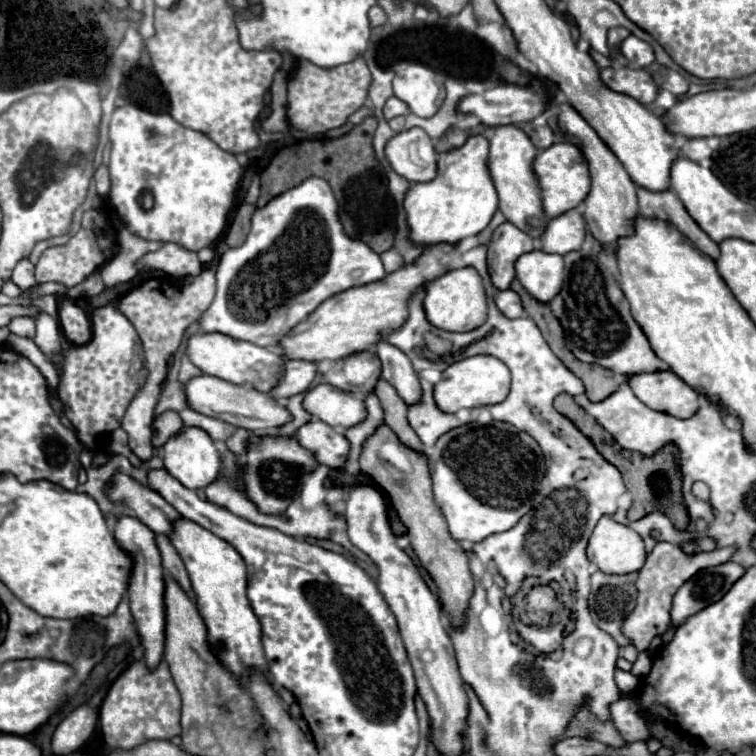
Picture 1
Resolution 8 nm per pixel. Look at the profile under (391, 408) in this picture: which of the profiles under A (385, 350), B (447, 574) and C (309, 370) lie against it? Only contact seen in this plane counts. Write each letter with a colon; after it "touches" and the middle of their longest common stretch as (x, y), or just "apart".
A: touches (394, 389)
B: touches (391, 430)
C: apart

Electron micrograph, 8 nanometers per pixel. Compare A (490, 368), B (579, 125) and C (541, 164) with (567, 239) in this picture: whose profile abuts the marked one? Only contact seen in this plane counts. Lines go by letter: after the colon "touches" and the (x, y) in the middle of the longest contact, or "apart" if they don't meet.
A: apart
B: touches (584, 222)
C: touches (564, 212)

